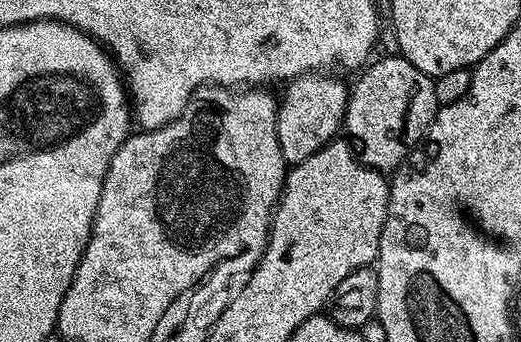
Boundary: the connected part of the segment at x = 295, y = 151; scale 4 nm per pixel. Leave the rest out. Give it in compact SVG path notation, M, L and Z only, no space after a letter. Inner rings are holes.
M314 71L294 77L284 86L285 98L280 98L277 111L277 134L279 151L290 166L303 163L303 159L311 159L311 155L318 153L342 132L349 89L337 77L340 76Z

